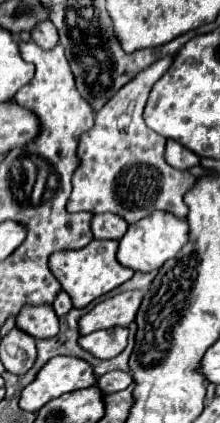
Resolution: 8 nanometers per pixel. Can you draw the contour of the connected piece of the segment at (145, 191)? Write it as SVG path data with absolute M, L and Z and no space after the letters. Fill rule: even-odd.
M161 57L151 67L141 71L131 83L121 87L121 91L117 91L117 95L113 95L113 99L109 99L109 103L105 103L101 111L97 111L95 125L85 135L81 135L79 141L77 153L81 157L81 165L73 175L73 191L67 201L69 213L115 213L121 215L127 223L137 223L153 211L165 211L175 215L177 219L187 217L183 195L193 189L197 179L191 173L179 171L165 161L163 153L167 139L149 131L143 121L143 107L149 91L171 67L171 63L173 57ZM131 101L135 101L135 107L131 111L129 123L125 125L125 129L121 129L119 117L125 115Z

